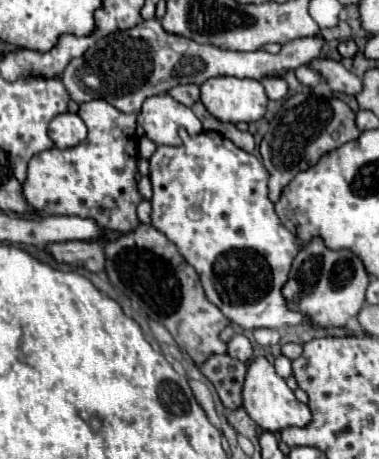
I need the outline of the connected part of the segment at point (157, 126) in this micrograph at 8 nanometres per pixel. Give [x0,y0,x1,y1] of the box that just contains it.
[140,94,204,146]

